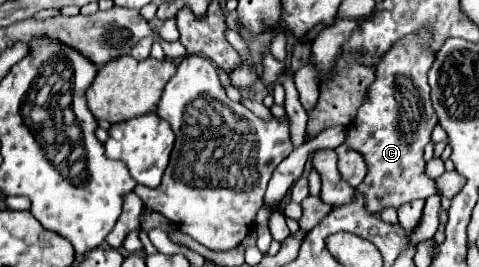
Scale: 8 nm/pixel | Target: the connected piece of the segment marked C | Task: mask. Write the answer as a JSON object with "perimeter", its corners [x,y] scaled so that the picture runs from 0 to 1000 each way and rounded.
{"perimeter":[[[881,109],[843,139],[835,169],[818,169],[785,251],[785,303],[768,333],[764,386],[747,408],[743,453],[727,476],[722,543],[752,566],[768,603],[768,663],[747,693],[747,715],[768,753],[777,798],[789,798],[797,775],[831,783],[860,745],[889,745],[914,723],[910,678],[894,670],[885,648],[881,596],[885,551],[898,536],[898,498],[914,461],[889,296],[906,228],[894,146],[902,146],[902,131]]]}

